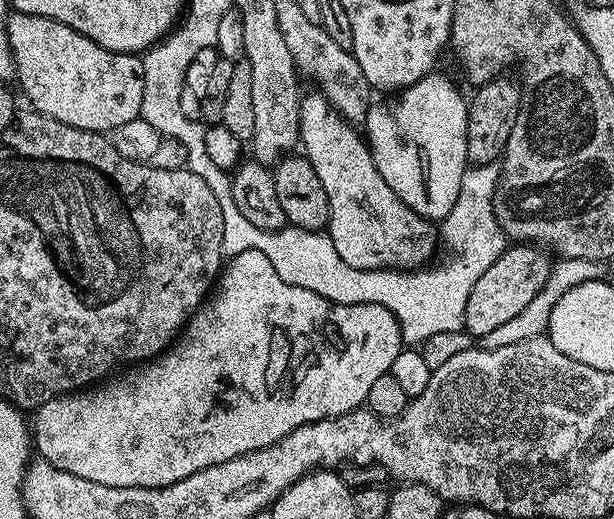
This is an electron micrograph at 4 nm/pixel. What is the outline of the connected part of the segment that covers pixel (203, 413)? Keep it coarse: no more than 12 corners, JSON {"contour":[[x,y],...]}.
{"contour":[[233,255],[167,351],[35,408],[165,487],[367,404],[400,326]]}

